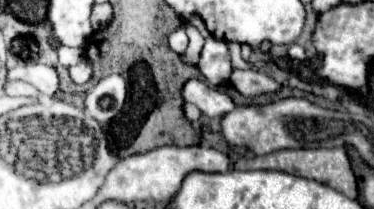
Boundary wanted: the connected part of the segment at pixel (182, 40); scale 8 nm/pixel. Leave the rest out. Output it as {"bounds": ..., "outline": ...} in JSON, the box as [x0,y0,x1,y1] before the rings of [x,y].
{"bounds":[168,26,188,54],"outline":[[[180,26],[178,30],[174,30],[174,32],[168,36],[168,42],[170,42],[170,48],[172,48],[174,52],[182,54],[182,52],[186,50],[186,46],[188,46],[188,36],[186,36],[184,28]]]}

